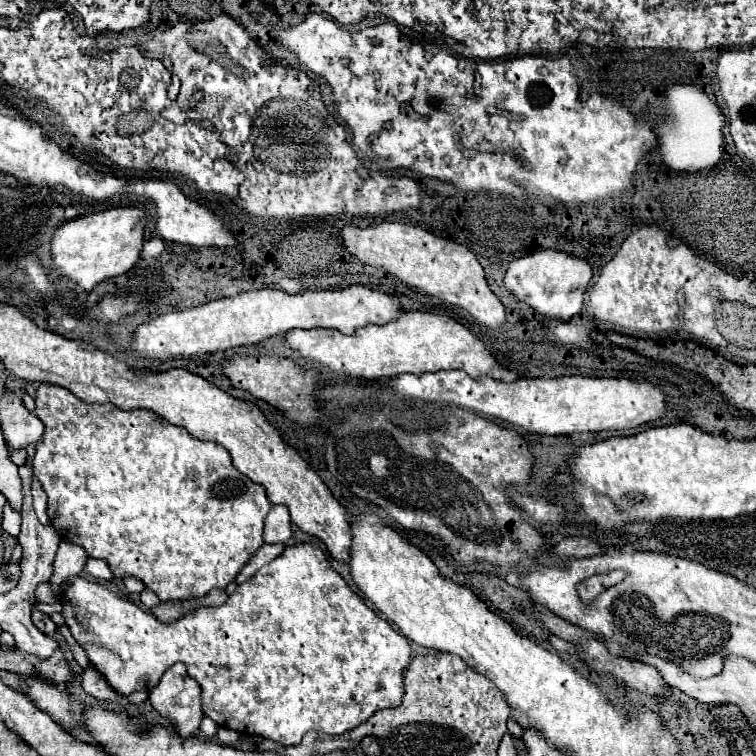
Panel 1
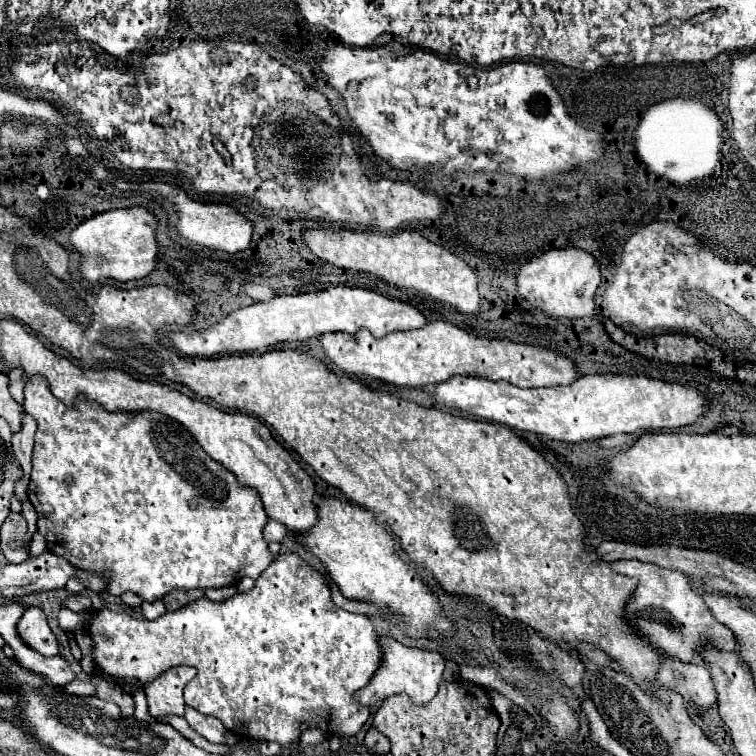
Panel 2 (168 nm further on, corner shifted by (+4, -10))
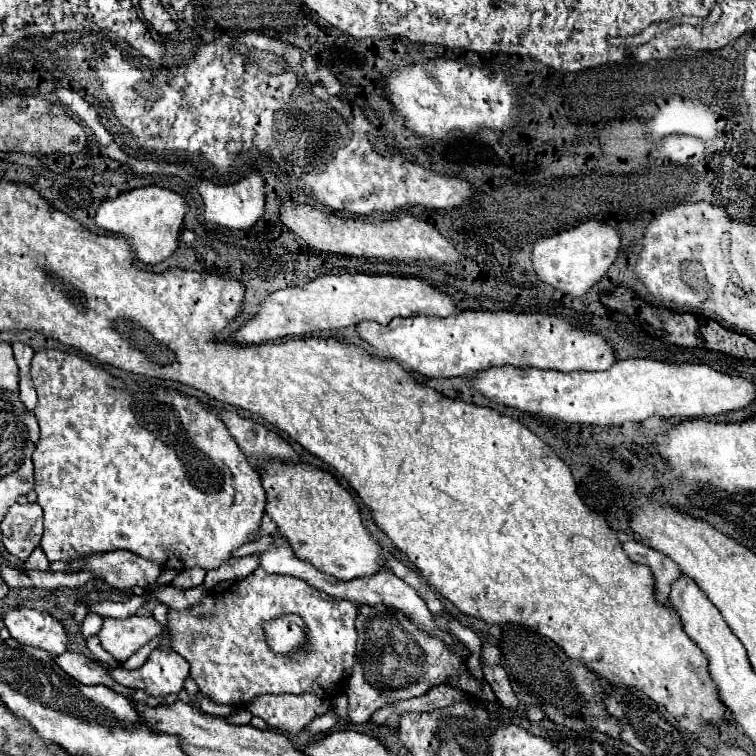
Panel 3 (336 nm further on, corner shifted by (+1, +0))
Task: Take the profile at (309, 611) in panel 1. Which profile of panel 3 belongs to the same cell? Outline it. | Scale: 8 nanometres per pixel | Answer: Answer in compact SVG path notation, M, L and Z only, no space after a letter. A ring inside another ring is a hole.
M256 568L250 576L234 582L224 592L210 592L200 604L188 610L168 610L168 632L154 620L144 616L130 616L130 618L104 618L102 630L98 632L102 648L118 662L126 662L138 648L148 644L154 636L162 634L162 646L174 648L186 662L190 662L190 676L200 686L200 692L212 698L218 704L234 704L244 708L250 700L262 694L316 694L320 698L330 698L338 692L338 684L342 686L354 660L356 660L356 628L354 620L358 616L358 606L350 600L336 600L326 592L320 592L306 584L300 578L282 576L282 574L268 574L264 568ZM284 614L298 614L306 622L308 640L302 648L298 648L292 656L280 656L270 652L262 624L274 620Z

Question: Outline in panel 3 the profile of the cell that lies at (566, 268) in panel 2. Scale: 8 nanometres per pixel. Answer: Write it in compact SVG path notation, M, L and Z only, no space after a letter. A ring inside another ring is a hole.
M586 220L570 230L562 230L554 236L542 238L534 244L532 262L538 278L564 294L582 296L588 288L602 280L606 270L612 266L620 250L620 232L606 222Z

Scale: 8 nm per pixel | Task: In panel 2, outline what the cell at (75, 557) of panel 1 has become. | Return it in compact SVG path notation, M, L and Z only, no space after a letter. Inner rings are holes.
M37 606L27 608L17 626L19 626L17 630L27 646L33 646L37 652L41 652L45 656L57 654L57 638L51 632L47 616L41 608L37 608Z

